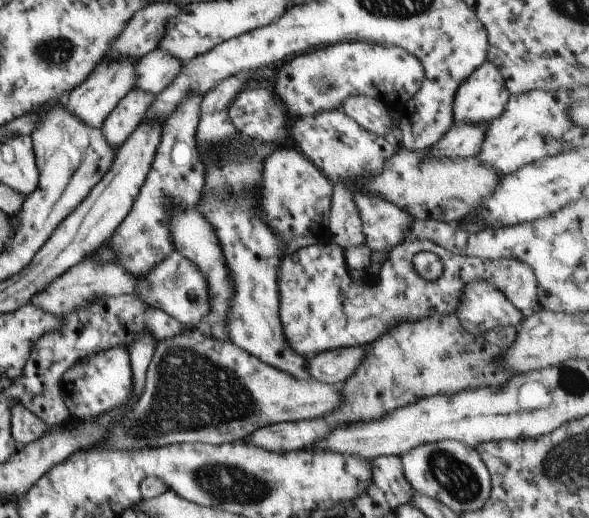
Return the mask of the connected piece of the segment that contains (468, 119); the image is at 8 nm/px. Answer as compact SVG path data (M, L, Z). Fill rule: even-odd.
M486 60L455 91L451 103L452 125L459 121L465 125L489 124L503 113L509 96L499 71Z

